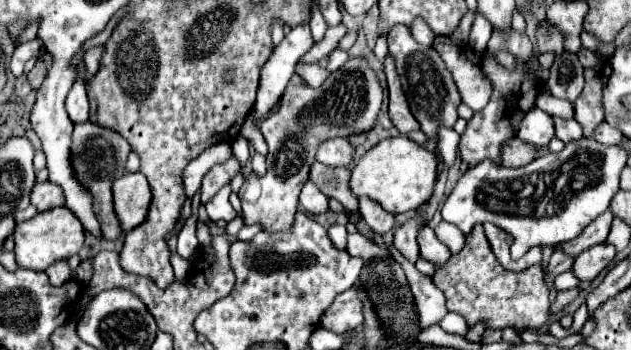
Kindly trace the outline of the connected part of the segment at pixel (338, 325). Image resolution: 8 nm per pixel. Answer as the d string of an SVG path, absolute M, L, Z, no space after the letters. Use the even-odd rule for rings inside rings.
M351 287L337 295L329 311L321 317L321 325L335 331L345 333L349 329L363 325L363 303L359 299L359 287Z

